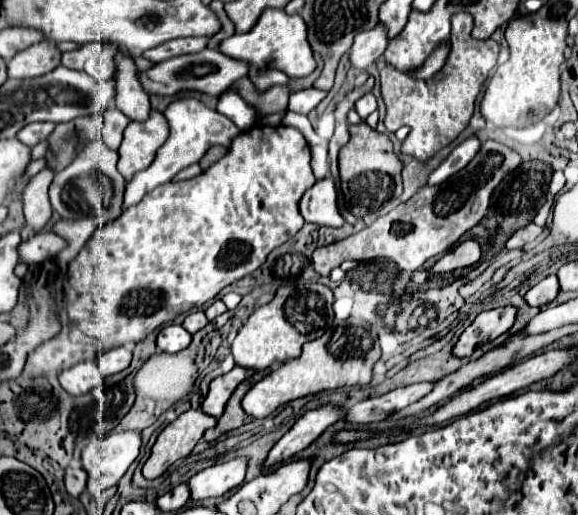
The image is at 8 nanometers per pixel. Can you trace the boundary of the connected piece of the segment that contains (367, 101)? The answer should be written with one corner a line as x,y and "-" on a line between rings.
368,92
368,94
364,94
362,98
358,98
358,102
356,102
356,112
360,114
360,118
362,120
366,120
368,118
368,114
370,112
374,112
376,110
376,98
374,98
374,94
372,92

